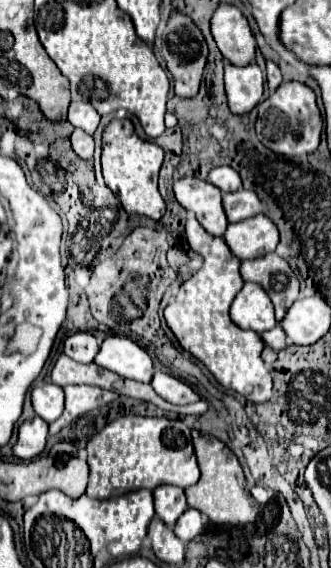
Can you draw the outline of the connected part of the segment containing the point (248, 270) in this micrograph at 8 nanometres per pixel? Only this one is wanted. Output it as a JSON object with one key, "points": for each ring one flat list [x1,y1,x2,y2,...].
{"points":[[267,253,263,257,243,261,241,275,243,281,259,283,267,291,273,301,277,319,283,319,287,307,291,307,291,303,295,303,295,299,299,297,299,281,287,261,277,253]]}

